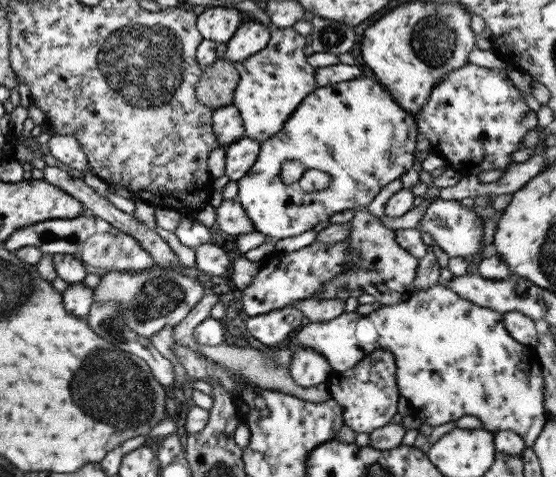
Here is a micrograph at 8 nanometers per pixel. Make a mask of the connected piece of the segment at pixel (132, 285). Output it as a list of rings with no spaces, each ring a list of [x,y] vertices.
[[[154,266],[142,272],[118,272],[110,271],[102,277],[97,288],[93,289],[93,301],[114,301],[119,304],[119,311],[126,324],[140,336],[151,338],[151,336],[166,327],[174,327],[182,322],[191,313],[191,310],[202,301],[205,288],[200,279],[182,275],[172,268]]]

